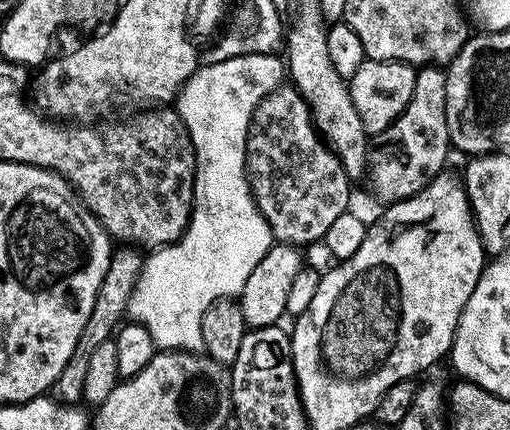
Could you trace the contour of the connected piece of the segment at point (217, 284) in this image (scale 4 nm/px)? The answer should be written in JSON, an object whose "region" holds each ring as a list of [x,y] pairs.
{"region":[[[195,170],[192,210],[186,232],[177,243],[151,250],[145,256],[132,301],[128,303],[127,316],[133,322],[145,324],[153,335],[155,348],[201,352],[204,348],[202,322],[210,306],[221,299],[241,296],[244,285],[248,285],[248,277],[252,277],[252,269],[260,265],[275,243],[268,221],[258,211],[249,175],[201,175]]]}

